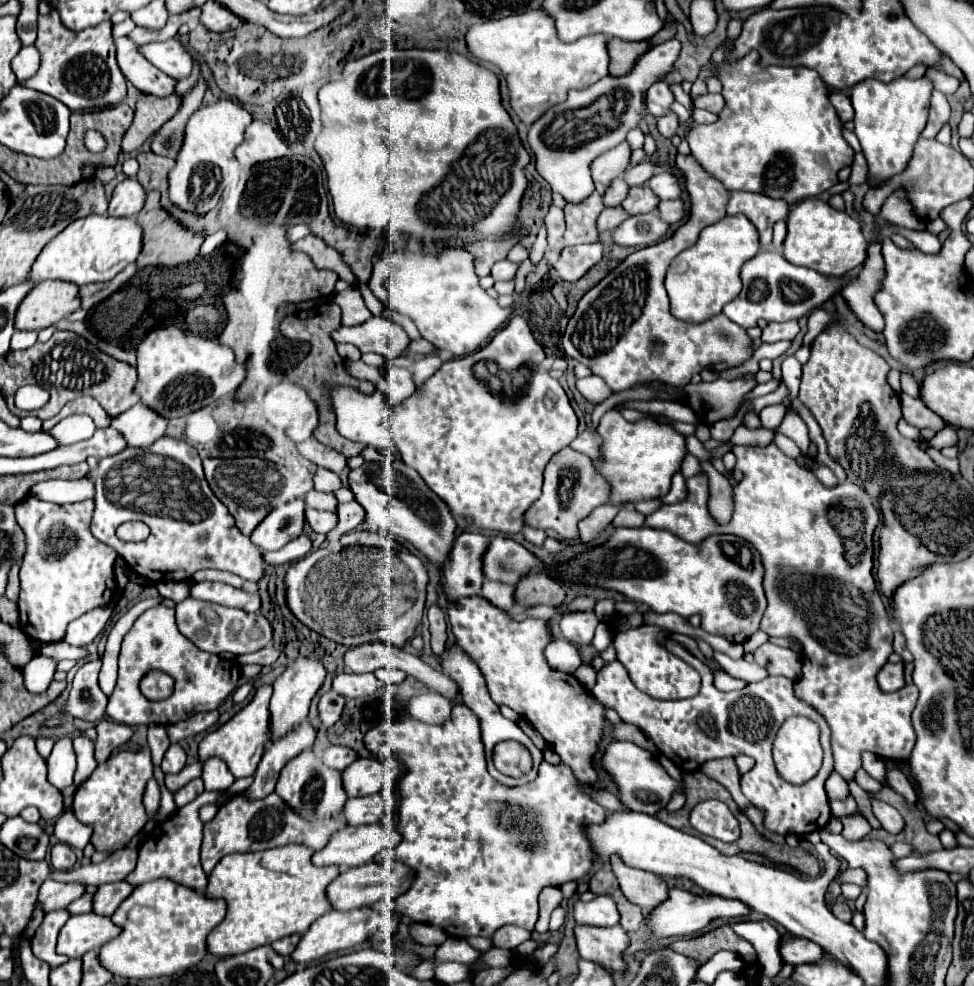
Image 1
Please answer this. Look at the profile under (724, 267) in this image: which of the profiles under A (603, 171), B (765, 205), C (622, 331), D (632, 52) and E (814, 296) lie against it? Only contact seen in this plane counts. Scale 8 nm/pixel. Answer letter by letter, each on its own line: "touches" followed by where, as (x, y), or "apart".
A: apart
B: touches (751, 224)
C: touches (666, 272)
D: apart
E: touches (740, 279)

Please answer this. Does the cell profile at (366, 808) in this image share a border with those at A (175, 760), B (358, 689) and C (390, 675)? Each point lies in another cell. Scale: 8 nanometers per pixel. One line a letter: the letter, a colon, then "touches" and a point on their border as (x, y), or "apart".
A: apart
B: apart
C: apart

